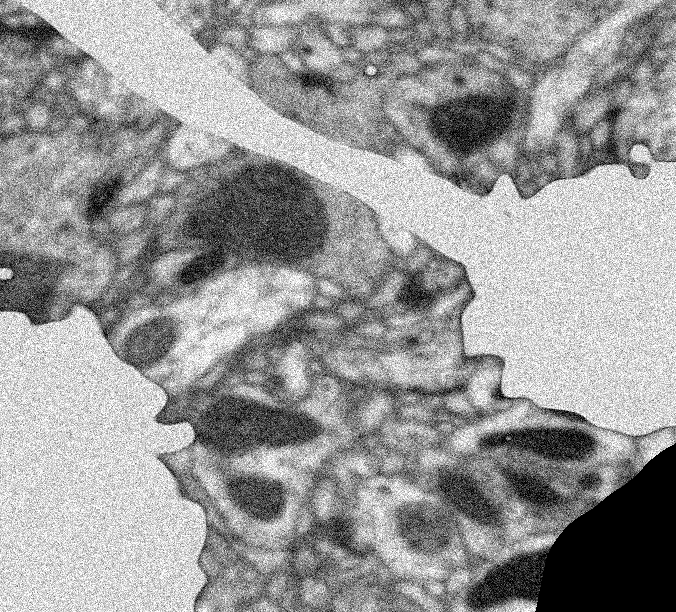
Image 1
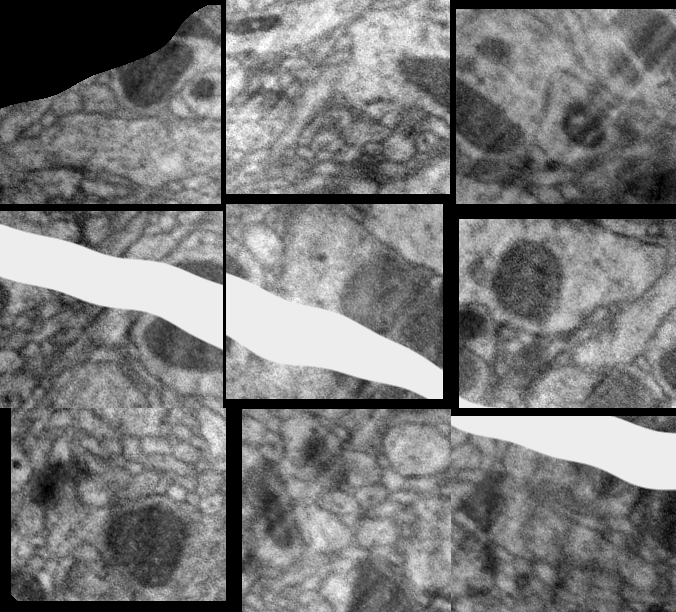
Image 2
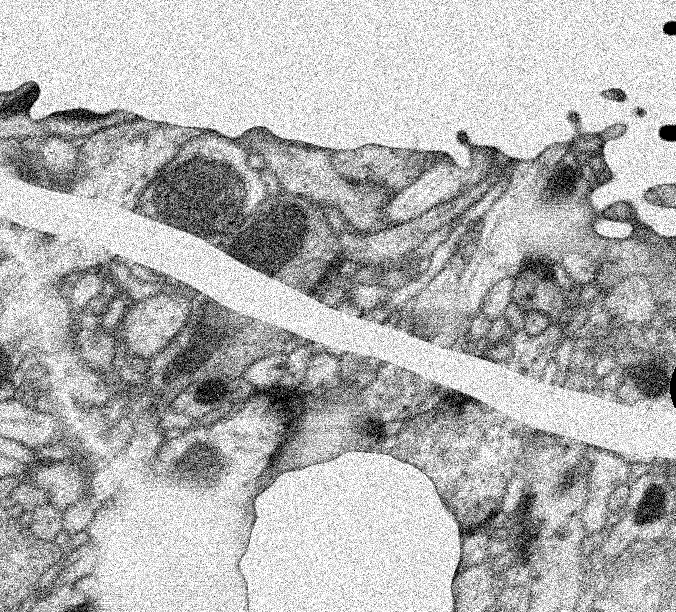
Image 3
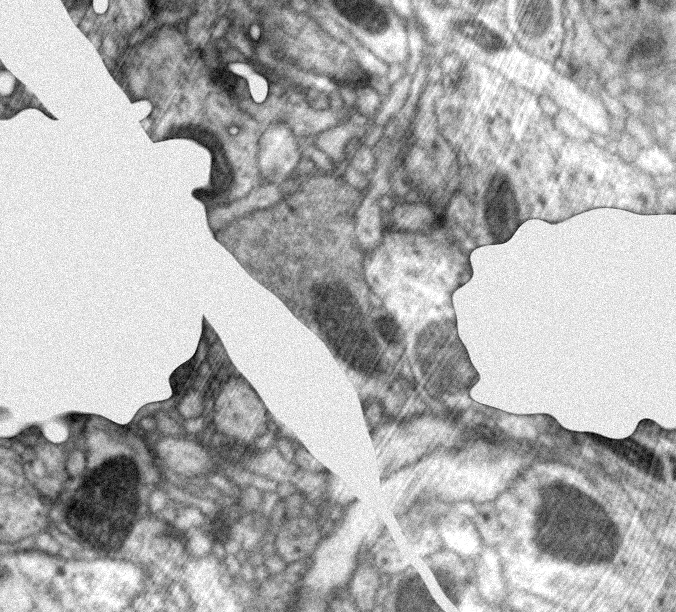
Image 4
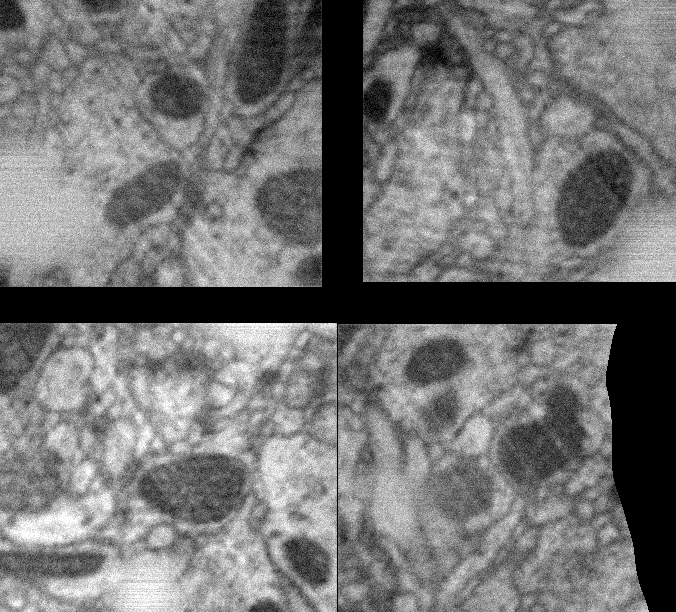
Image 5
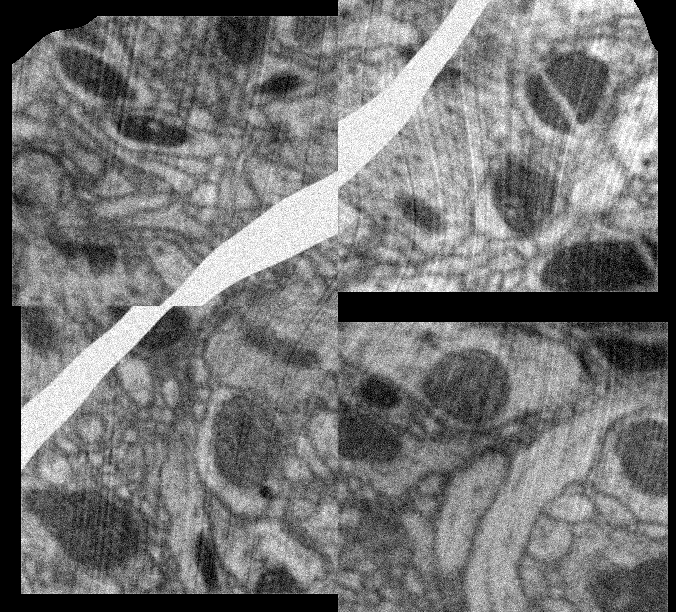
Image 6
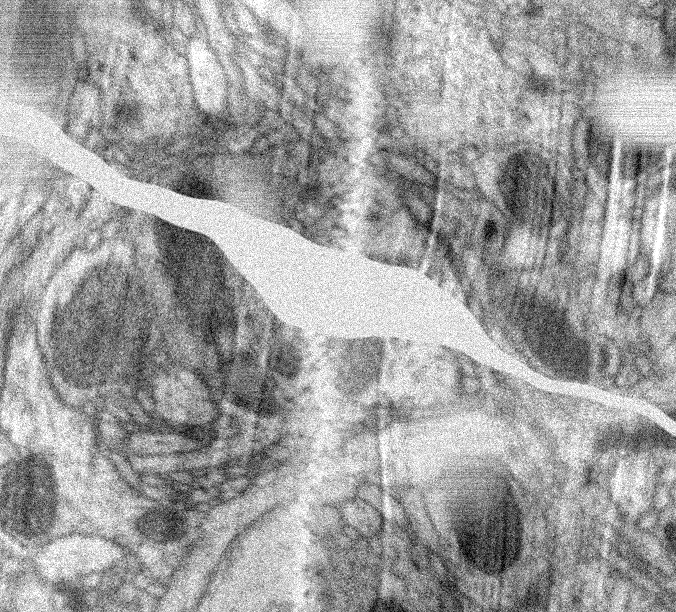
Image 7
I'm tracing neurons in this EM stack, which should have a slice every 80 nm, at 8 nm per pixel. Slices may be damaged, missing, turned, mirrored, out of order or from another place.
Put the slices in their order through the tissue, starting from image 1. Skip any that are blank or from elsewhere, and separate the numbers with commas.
1, 2, 5, 4, 6, 7, 3

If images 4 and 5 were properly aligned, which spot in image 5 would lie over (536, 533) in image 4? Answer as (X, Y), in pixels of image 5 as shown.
(450, 389)

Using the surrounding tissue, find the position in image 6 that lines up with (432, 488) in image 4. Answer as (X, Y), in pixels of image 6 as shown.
(539, 488)

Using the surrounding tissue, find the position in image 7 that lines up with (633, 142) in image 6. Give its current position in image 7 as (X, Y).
(654, 219)

